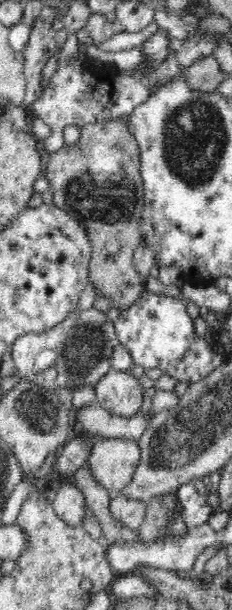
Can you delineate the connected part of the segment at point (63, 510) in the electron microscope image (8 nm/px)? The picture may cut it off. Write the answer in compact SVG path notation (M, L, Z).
M70 480L64 481L51 504L64 523L76 529L81 528L84 511L88 507L83 493Z

